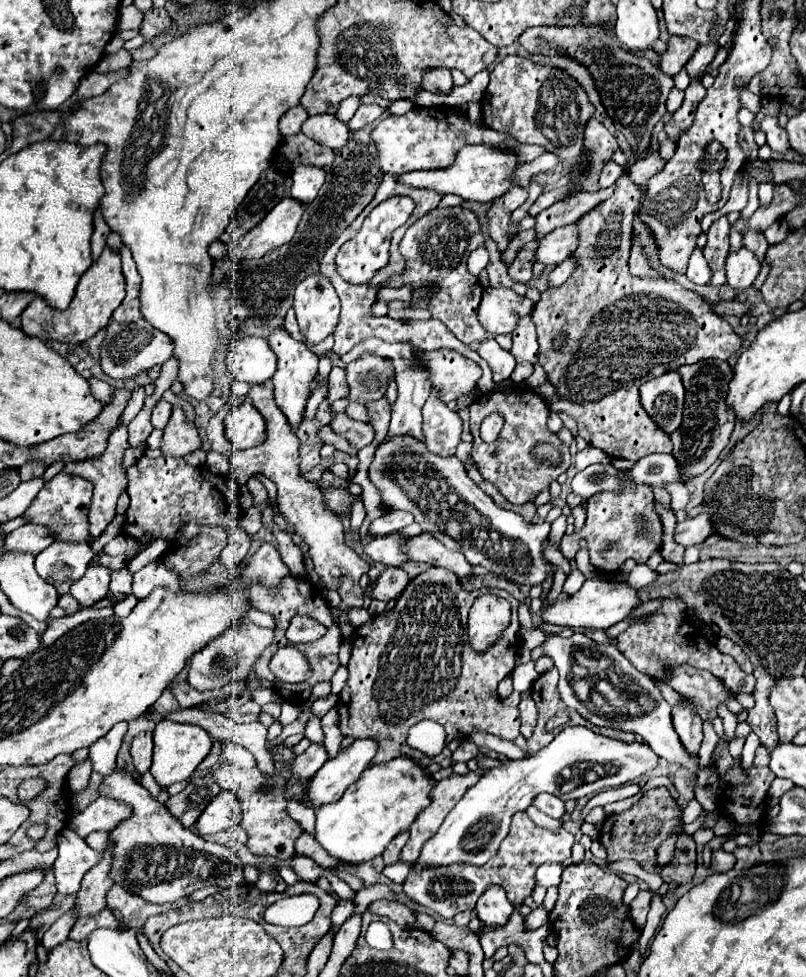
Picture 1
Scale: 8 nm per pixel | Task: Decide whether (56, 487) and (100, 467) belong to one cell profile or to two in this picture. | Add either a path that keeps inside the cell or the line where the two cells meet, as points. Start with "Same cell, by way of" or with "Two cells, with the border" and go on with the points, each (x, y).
Two cells, with the border (63, 471), (67, 472), (67, 474), (82, 476), (84, 480), (89, 480), (89, 482), (93, 483), (94, 490), (92, 504), (88, 513), (89, 533)

